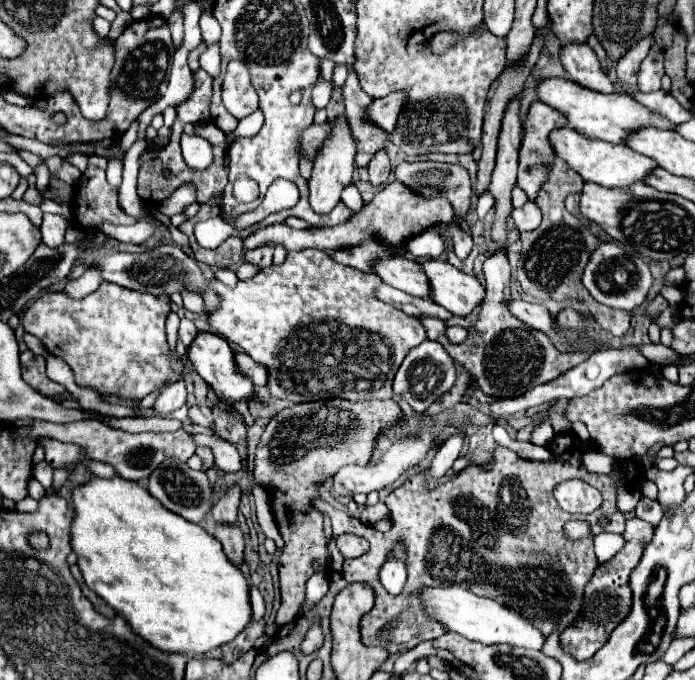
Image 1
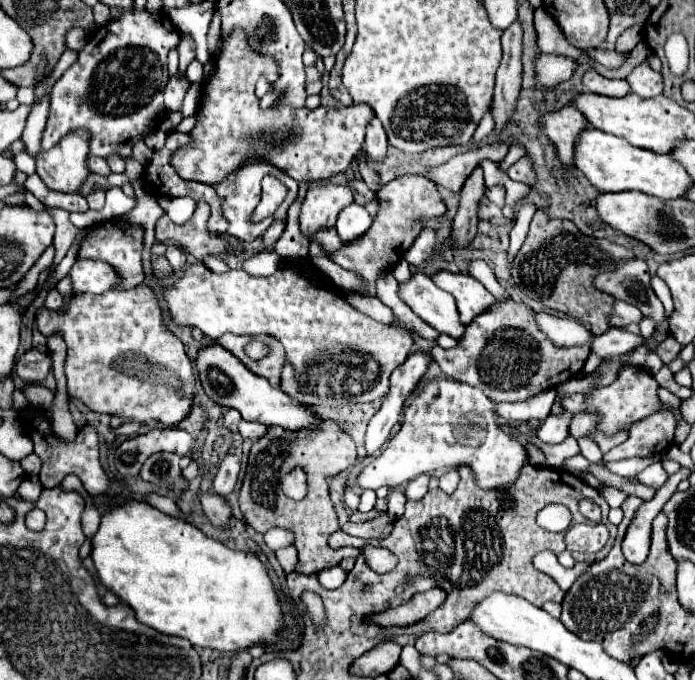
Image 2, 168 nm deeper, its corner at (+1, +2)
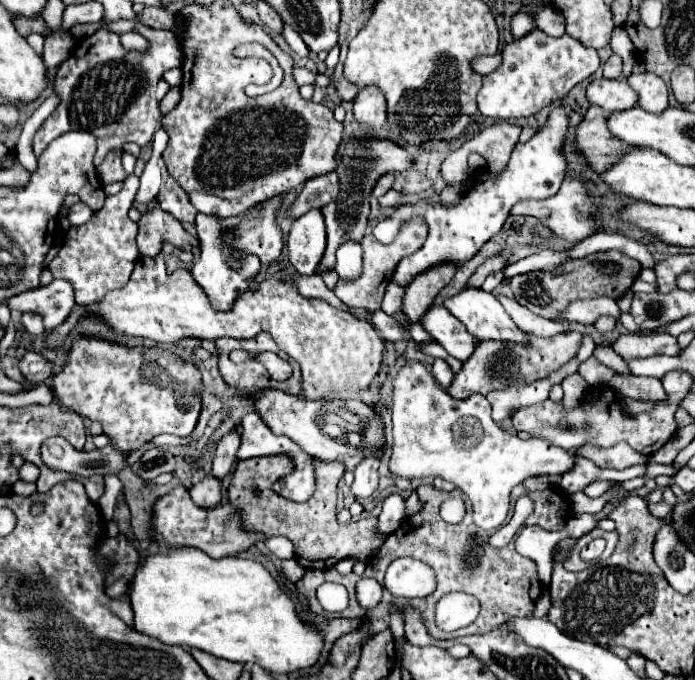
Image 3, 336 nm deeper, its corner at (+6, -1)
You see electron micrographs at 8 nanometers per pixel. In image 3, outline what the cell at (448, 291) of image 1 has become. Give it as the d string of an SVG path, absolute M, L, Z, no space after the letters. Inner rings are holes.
M464 287L460 293L448 297L444 301L444 307L470 331L476 339L498 339L504 343L526 343L524 331L516 327L516 323L510 319L510 315L504 311L504 307L496 301L492 293L486 293L484 289L474 289L474 287Z

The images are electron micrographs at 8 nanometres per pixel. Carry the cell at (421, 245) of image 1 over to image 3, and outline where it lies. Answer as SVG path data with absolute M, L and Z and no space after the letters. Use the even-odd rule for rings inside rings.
M556 107L550 113L550 119L540 133L536 133L530 141L518 143L514 147L504 173L498 179L490 179L484 171L480 175L476 175L470 191L466 195L462 195L458 205L444 207L444 205L440 205L440 201L426 199L426 201L418 201L414 205L402 205L400 209L396 209L396 213L392 217L380 221L372 231L376 239L394 239L400 225L404 225L404 221L410 221L412 217L422 217L428 225L426 243L416 253L404 257L398 263L392 281L396 281L400 285L408 285L418 273L422 273L428 267L438 265L442 261L452 261L458 265L466 263L472 255L478 253L478 249L490 237L494 237L502 229L502 225L508 217L508 211L512 209L514 203L518 203L522 199L548 199L554 193L558 193L558 189L564 181L564 169L566 169L566 161L560 153L566 129L568 129L568 115L562 107Z

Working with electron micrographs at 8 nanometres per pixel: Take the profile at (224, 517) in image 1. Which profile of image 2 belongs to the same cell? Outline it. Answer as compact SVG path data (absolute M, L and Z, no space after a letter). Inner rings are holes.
M227 454L213 478L213 490L221 496L229 496L237 484L237 474L239 474L239 458L233 454Z

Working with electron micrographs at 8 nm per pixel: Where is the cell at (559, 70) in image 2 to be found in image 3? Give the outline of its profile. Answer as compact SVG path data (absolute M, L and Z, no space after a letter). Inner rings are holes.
M540 29L506 45L502 55L502 65L498 71L484 77L482 91L478 93L478 109L484 117L518 119L536 115L542 107L562 99L576 83L584 81L600 67L596 49L582 47L568 35L550 37Z

